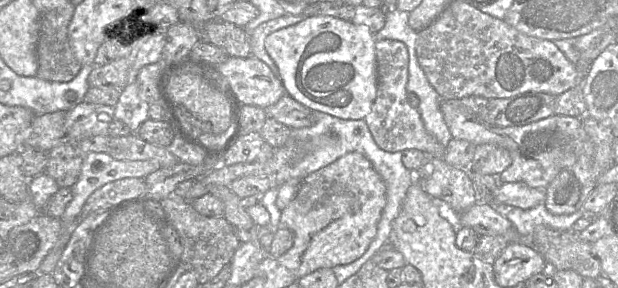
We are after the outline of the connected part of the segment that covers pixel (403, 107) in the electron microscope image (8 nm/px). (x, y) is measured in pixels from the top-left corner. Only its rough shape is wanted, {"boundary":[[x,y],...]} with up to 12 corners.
{"boundary":[[376,40],[377,95],[364,121],[388,152],[446,148],[407,101],[409,53]]}

